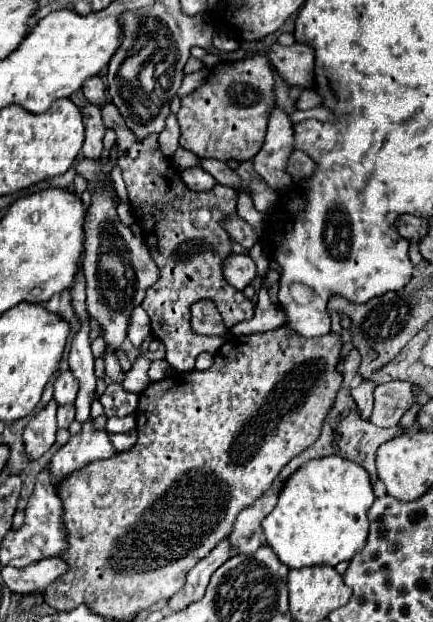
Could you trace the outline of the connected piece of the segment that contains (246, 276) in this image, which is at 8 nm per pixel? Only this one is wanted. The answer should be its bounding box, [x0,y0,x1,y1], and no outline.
[223,254,255,290]

